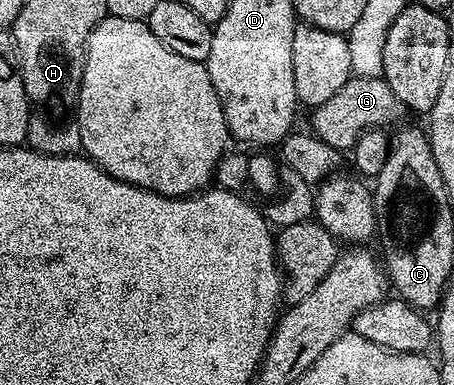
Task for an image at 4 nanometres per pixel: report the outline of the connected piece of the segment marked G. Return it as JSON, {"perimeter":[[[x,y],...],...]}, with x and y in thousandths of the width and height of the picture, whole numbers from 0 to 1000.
{"perimeter":[[[778,195],[720,268],[692,278],[687,296],[687,345],[744,395],[769,395],[802,340],[852,332],[857,322],[877,325],[888,312],[883,306],[894,304],[896,288],[846,200]]]}

